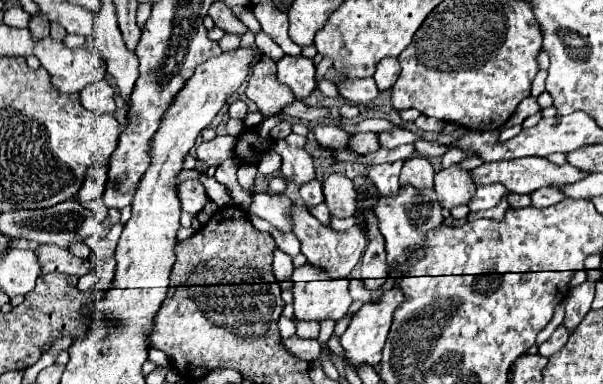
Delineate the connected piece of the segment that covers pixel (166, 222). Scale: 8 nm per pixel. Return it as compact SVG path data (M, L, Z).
M237 48L233 52L223 52L223 56L207 60L207 64L201 64L195 70L195 76L187 80L179 96L173 100L171 110L165 112L159 130L155 132L151 140L151 166L147 168L137 194L133 198L133 216L125 224L121 238L117 242L115 260L115 280L133 280L133 278L145 278L145 280L165 280L169 284L169 272L175 264L173 246L177 242L177 230L181 227L181 206L175 196L175 176L183 168L183 158L193 148L197 136L203 128L211 124L211 120L221 110L223 102L243 84L249 72L249 64L257 56L251 48Z

